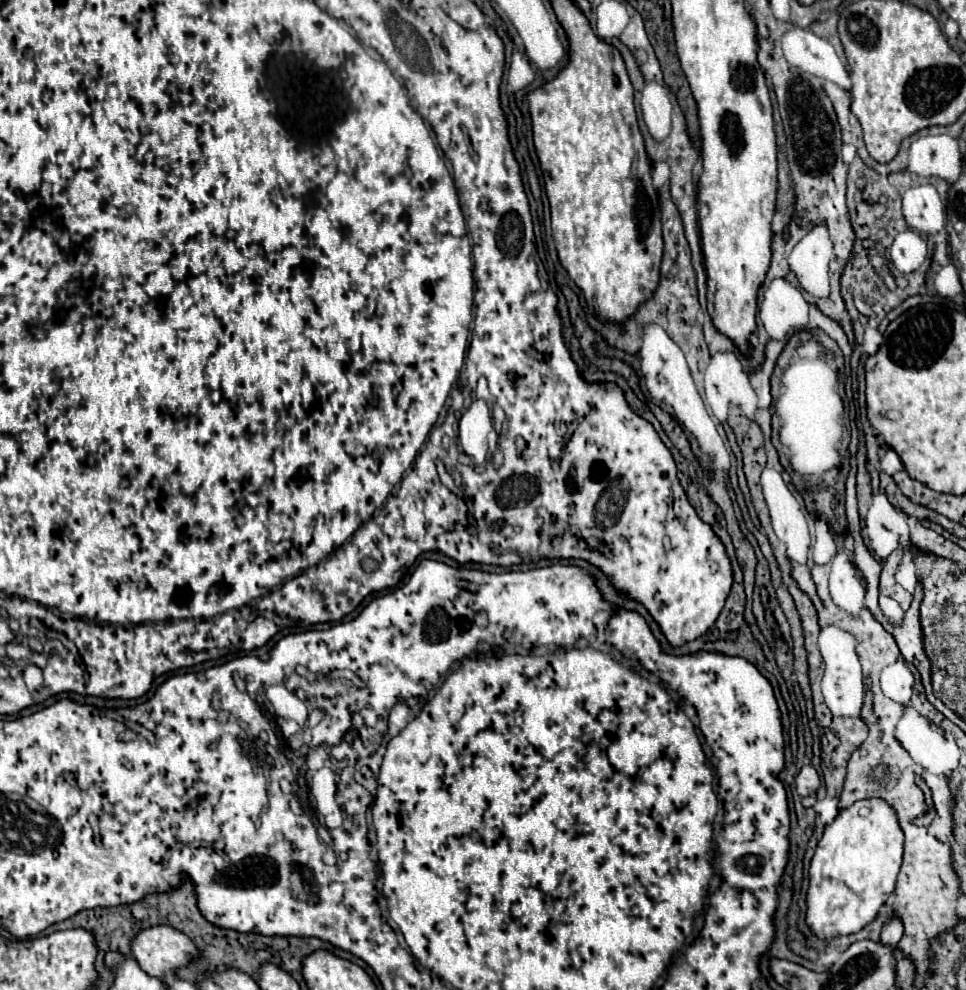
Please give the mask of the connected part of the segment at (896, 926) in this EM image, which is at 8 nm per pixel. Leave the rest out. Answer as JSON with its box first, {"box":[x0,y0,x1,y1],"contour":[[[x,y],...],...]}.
{"box":[880,918,904,948],"contour":[[[890,918],[890,920],[886,922],[886,926],[882,928],[882,938],[880,938],[880,940],[882,940],[884,944],[896,948],[898,942],[900,942],[900,938],[902,938],[902,934],[904,934],[902,922],[900,922],[898,918]]]}

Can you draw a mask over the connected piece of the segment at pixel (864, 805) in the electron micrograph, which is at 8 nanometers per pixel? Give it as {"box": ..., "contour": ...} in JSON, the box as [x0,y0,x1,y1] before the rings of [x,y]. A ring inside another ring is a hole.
{"box":[806,798,904,940],"contour":[[[878,798],[854,802],[850,808],[840,810],[836,820],[824,828],[824,834],[816,846],[816,852],[810,860],[810,884],[806,892],[806,926],[820,940],[830,940],[836,936],[848,936],[860,932],[870,924],[886,898],[894,892],[896,876],[902,864],[904,834],[898,826],[896,812]]]}

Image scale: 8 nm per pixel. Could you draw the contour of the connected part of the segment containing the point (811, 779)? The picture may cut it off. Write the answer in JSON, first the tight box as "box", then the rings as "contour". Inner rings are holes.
{"box":[796,766,820,796],"contour":[[[802,766],[798,776],[796,776],[796,790],[800,796],[810,796],[816,794],[820,786],[820,778],[818,772],[814,770],[814,766]]]}

